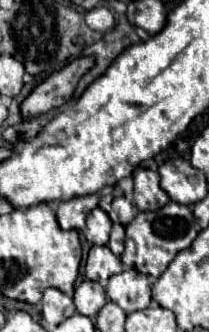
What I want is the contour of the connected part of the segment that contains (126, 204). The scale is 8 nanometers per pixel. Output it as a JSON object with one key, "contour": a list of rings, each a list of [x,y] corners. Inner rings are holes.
{"contour":[[[124,196],[122,198],[114,198],[111,206],[111,211],[109,212],[109,217],[113,223],[130,224],[132,218],[136,216],[136,208],[131,201],[126,200]]]}

